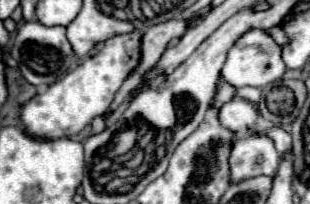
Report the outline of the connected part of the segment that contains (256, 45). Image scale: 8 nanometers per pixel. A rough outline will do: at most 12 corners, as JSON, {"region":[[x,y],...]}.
{"region":[[261,29],[229,49],[221,75],[265,87],[285,73],[281,47]]}

